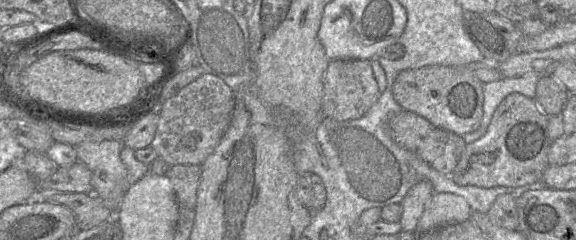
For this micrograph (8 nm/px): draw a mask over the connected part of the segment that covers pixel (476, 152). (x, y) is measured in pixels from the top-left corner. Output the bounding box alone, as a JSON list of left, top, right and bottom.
[450,93,551,188]

